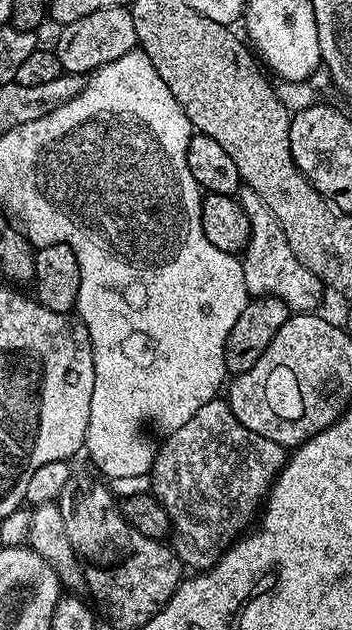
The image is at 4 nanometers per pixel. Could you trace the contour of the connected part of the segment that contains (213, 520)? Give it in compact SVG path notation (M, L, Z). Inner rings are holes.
M218 398L208 400L203 406L199 406L199 410L195 410L195 415L187 422L183 422L183 426L179 426L179 430L168 433L164 437L165 441L161 444L161 452L159 451L153 457L153 466L151 469L151 481L153 480L153 488L151 487L152 495L156 496L157 501L167 510L167 518L171 529L171 547L176 556L181 560L182 565L189 570L204 570L213 567L220 560L221 555L226 548L242 535L245 523L252 518L253 515L258 515L259 509L262 507L266 496L270 495L270 489L273 486L274 480L281 472L281 467L287 463L286 449L281 445L271 442L271 438L263 438L259 434L255 434L251 430L247 430L247 426L243 426L235 418L235 414L231 414L228 403L224 399Z

